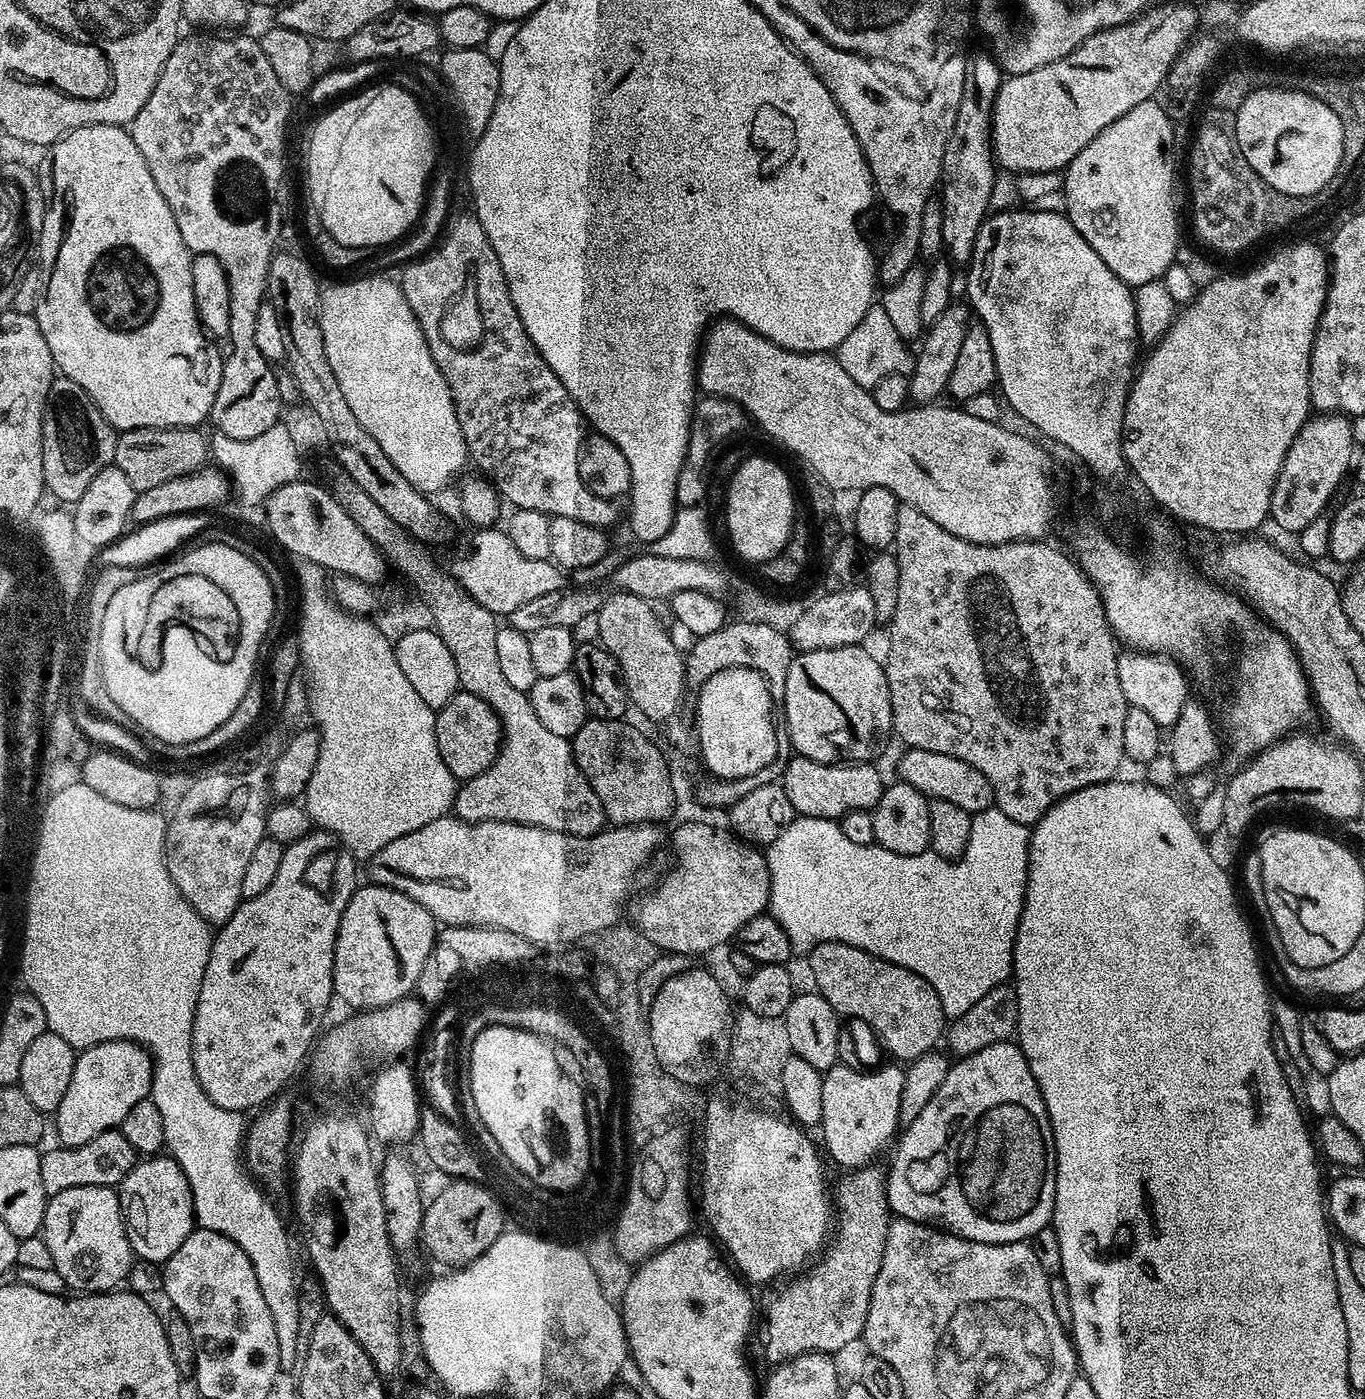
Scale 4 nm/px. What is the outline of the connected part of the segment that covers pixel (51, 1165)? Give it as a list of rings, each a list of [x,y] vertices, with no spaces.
[[[119,1130],[98,1134],[98,1138],[90,1138],[90,1142],[82,1146],[55,1147],[48,1153],[45,1151],[40,1157],[42,1186],[48,1196],[58,1194],[62,1190],[70,1190],[74,1186],[119,1186],[128,1171],[138,1162],[136,1149]]]

